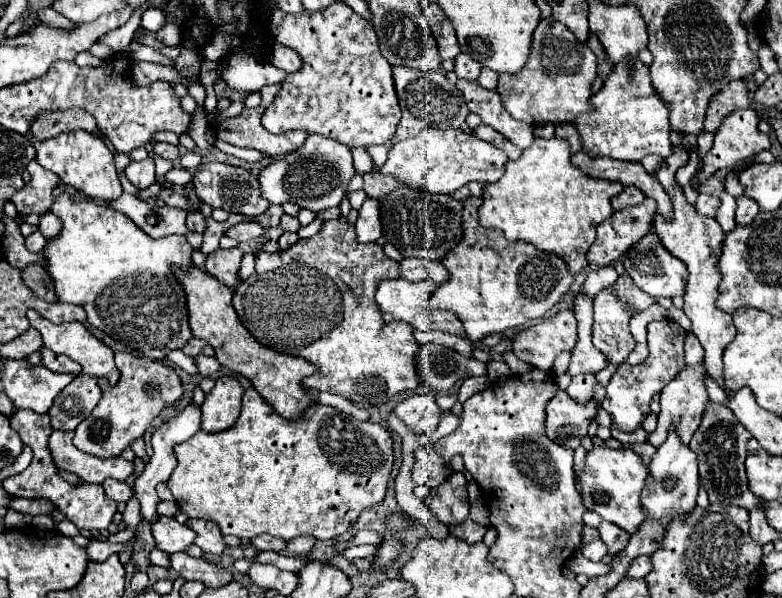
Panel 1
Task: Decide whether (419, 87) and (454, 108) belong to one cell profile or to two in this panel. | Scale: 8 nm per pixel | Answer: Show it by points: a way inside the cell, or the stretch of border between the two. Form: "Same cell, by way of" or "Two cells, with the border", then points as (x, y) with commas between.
Same cell, by way of (445, 98)

